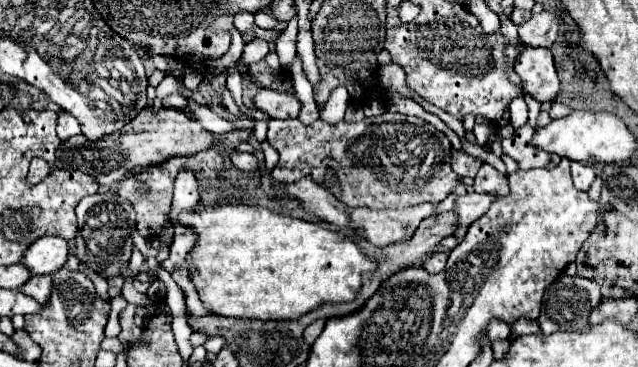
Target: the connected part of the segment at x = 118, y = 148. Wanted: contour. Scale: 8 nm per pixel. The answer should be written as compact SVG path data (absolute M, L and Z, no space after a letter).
M146 105L138 117L134 117L122 131L116 131L100 141L86 141L82 135L76 135L62 143L58 149L56 163L62 169L80 169L94 177L100 185L112 185L128 175L140 173L146 167L160 165L178 155L196 155L198 151L206 151L214 145L216 137L212 131L200 127L200 121L192 119L184 109L168 109L162 107L158 111L152 105Z

